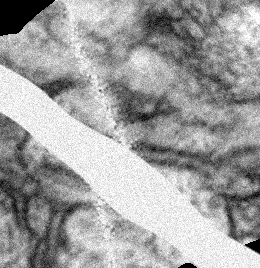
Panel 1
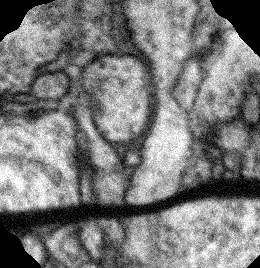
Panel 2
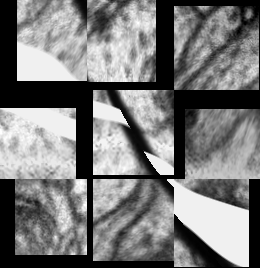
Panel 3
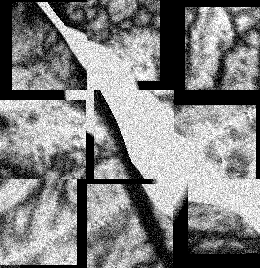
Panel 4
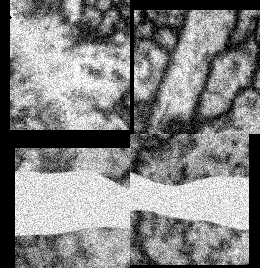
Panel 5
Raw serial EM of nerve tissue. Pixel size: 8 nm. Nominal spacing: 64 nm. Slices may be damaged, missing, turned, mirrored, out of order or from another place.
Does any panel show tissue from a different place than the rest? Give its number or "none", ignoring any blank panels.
none

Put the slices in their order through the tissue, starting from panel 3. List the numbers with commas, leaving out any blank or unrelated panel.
3, 4, 5, 1, 2

